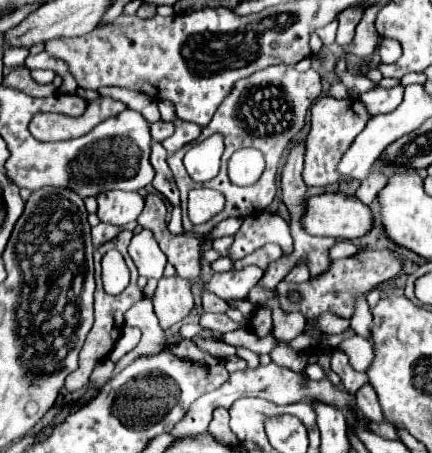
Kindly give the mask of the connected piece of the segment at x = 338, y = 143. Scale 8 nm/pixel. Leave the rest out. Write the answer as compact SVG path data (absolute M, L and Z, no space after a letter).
M318 98L310 110L310 132L306 136L306 154L304 154L304 170L302 178L306 186L330 186L342 180L338 176L336 164L342 158L342 152L352 144L352 140L362 132L370 114L366 112L364 104L354 98L336 100L336 98Z

